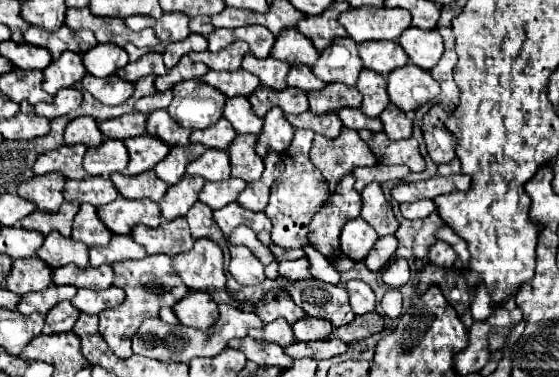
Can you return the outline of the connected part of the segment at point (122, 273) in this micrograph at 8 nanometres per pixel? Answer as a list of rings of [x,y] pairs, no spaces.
[[[151,255],[141,261],[119,261],[113,265],[113,273],[115,273],[113,285],[121,287],[127,297],[119,307],[111,307],[99,313],[99,331],[107,345],[111,347],[111,351],[125,359],[133,355],[131,335],[139,329],[139,323],[143,323],[143,319],[147,317],[159,317],[159,309],[163,305],[173,307],[189,291],[187,285],[179,279],[179,275],[175,275],[171,267],[171,257],[167,255]]]

